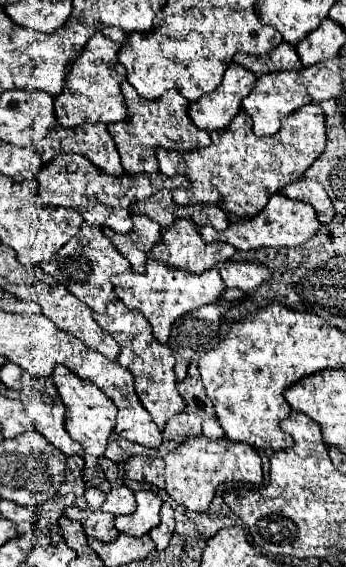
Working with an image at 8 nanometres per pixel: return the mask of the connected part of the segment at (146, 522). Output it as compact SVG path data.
M137 490L135 500L135 514L115 516L115 528L127 536L143 536L159 524L159 508L163 504L161 496L151 490Z

